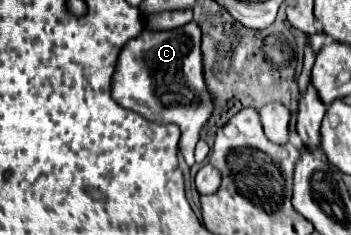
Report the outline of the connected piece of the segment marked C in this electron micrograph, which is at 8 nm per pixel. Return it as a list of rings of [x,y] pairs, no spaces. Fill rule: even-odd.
[[[194,21],[172,31],[146,29],[138,39],[128,41],[122,49],[112,81],[112,99],[118,105],[140,113],[152,123],[174,123],[180,127],[178,147],[190,167],[194,165],[194,147],[200,139],[200,131],[216,107],[216,101],[204,81],[200,41],[202,31]]]

